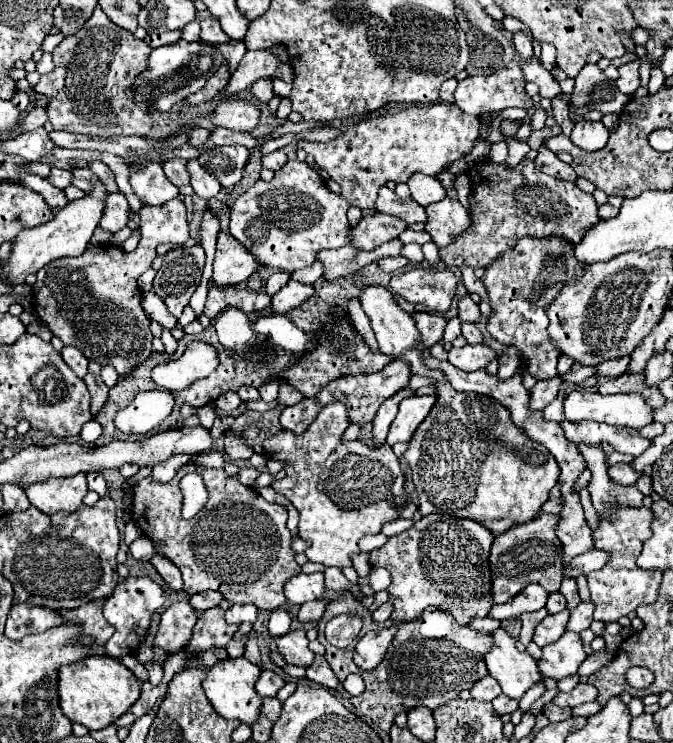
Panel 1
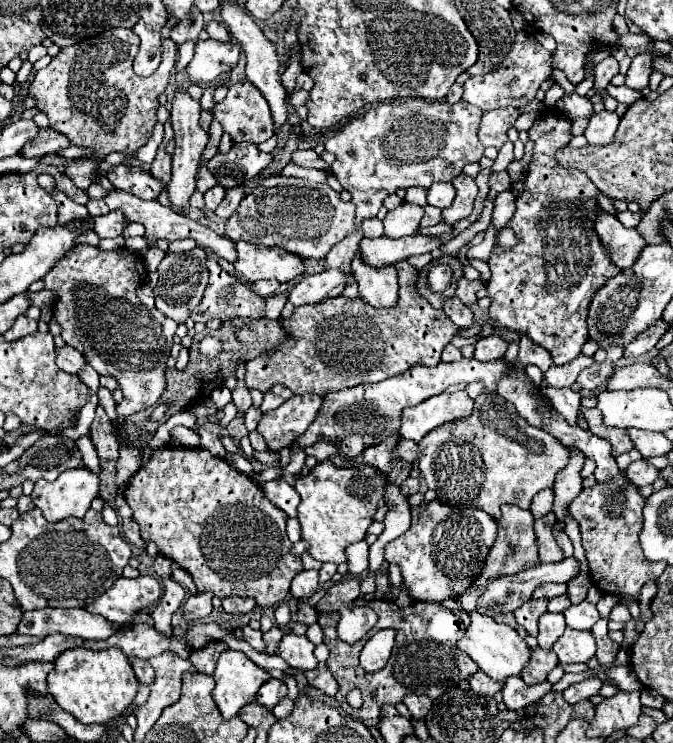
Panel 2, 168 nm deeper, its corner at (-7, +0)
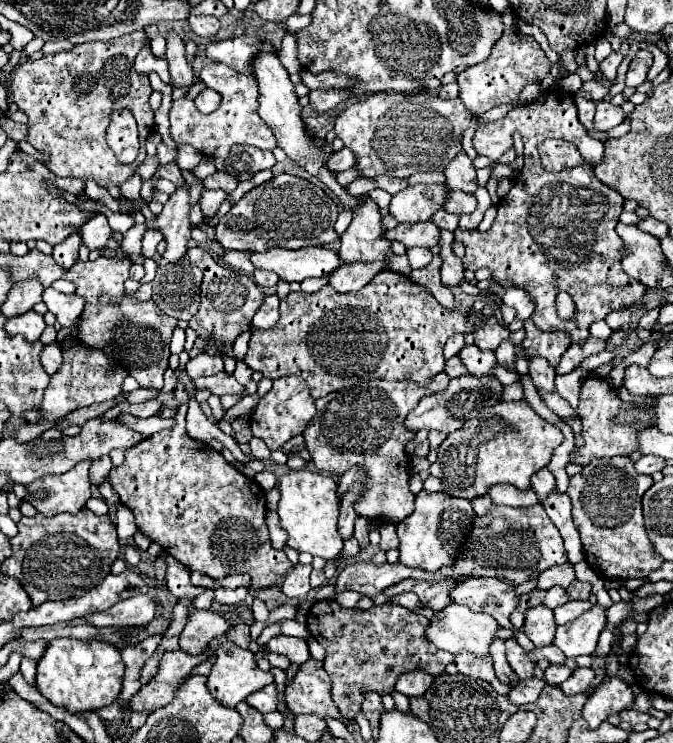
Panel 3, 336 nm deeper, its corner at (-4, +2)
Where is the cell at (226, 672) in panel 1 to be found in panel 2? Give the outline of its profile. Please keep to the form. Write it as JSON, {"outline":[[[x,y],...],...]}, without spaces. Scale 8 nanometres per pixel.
{"outline":[[[240,650],[222,652],[212,676],[216,680],[212,698],[226,720],[236,718],[242,706],[254,702],[260,686],[270,678]]]}

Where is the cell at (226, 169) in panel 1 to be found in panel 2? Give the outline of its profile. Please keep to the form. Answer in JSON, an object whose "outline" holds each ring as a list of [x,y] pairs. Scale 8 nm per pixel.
{"outline":[[[240,142],[232,144],[228,154],[218,152],[206,166],[224,188],[236,188],[262,172],[270,164],[272,156],[258,150],[258,146]]]}

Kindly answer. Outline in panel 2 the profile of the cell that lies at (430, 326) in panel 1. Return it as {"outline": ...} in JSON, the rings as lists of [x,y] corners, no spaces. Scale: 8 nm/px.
{"outline":[[[398,262],[394,268],[400,282],[398,308],[378,312],[360,298],[350,300],[344,296],[328,298],[320,304],[298,306],[290,318],[282,320],[288,334],[286,342],[266,356],[248,362],[244,384],[260,392],[268,392],[274,384],[282,384],[294,394],[312,392],[324,396],[334,390],[386,380],[416,364],[438,364],[442,348],[458,332],[458,326],[444,310],[432,308],[418,296],[414,290],[416,268],[410,262]]]}

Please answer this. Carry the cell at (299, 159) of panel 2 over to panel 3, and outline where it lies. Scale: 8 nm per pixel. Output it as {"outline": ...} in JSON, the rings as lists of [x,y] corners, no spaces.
{"outline":[[[343,148],[339,152],[335,152],[331,156],[331,162],[327,162],[331,166],[331,170],[335,172],[343,172],[343,170],[349,170],[355,166],[355,154],[349,150],[349,148]]]}

